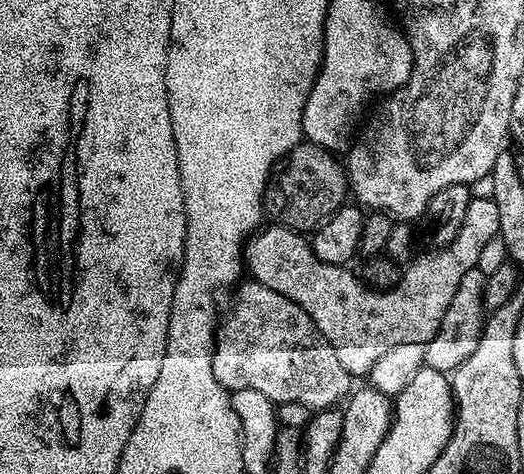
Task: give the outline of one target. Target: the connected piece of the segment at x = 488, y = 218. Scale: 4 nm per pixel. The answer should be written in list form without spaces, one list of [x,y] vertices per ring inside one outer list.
[[[472,199],[470,209],[466,209],[466,221],[462,221],[462,229],[458,229],[458,237],[450,241],[447,247],[428,249],[425,255],[417,254],[412,262],[403,268],[400,283],[388,291],[378,291],[368,286],[359,274],[356,275],[347,266],[339,267],[322,261],[314,253],[311,242],[301,232],[292,231],[288,227],[268,225],[257,230],[245,242],[242,248],[242,263],[255,282],[274,289],[274,293],[282,293],[282,297],[290,297],[294,305],[301,307],[314,321],[322,337],[334,349],[338,361],[342,361],[342,369],[346,369],[353,377],[367,376],[378,362],[398,345],[414,345],[415,343],[429,343],[438,333],[438,325],[442,325],[442,317],[446,308],[454,298],[458,284],[470,269],[474,269],[486,241],[497,238],[498,205],[490,199]]]

